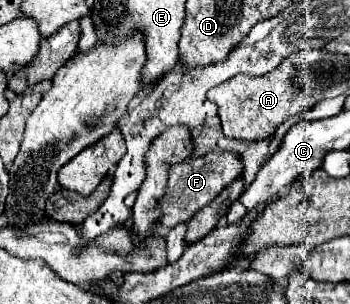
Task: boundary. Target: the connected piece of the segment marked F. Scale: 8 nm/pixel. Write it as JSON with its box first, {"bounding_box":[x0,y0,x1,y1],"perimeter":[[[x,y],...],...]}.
{"bounding_box":[162,151,244,227],"perimeter":[[[222,151],[222,153],[208,153],[202,157],[192,157],[186,159],[170,169],[170,179],[168,179],[168,189],[166,195],[162,197],[162,227],[176,227],[180,223],[186,223],[198,213],[202,207],[206,207],[212,199],[220,195],[220,191],[230,185],[234,179],[238,179],[244,173],[242,159],[234,151]]]}

